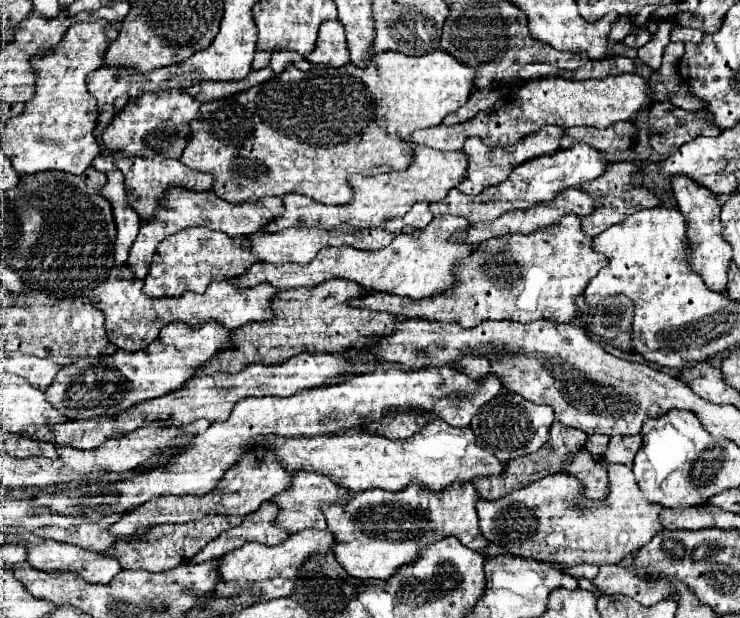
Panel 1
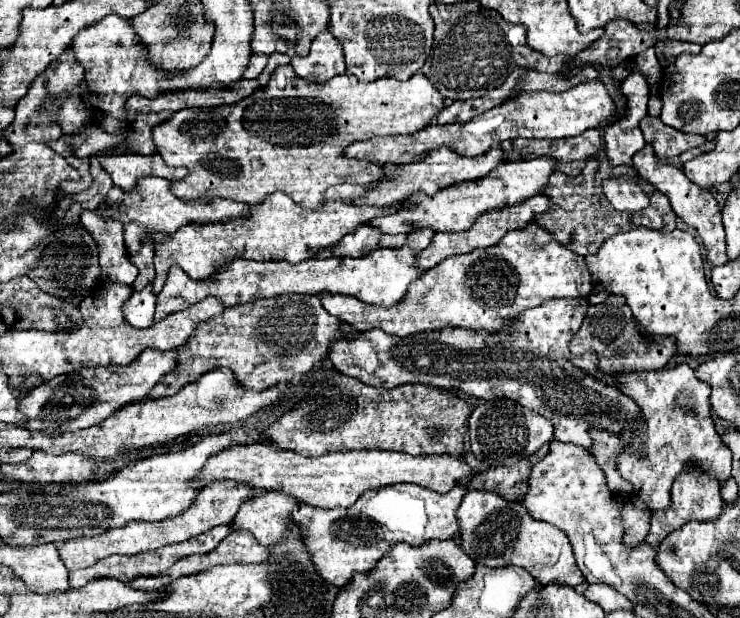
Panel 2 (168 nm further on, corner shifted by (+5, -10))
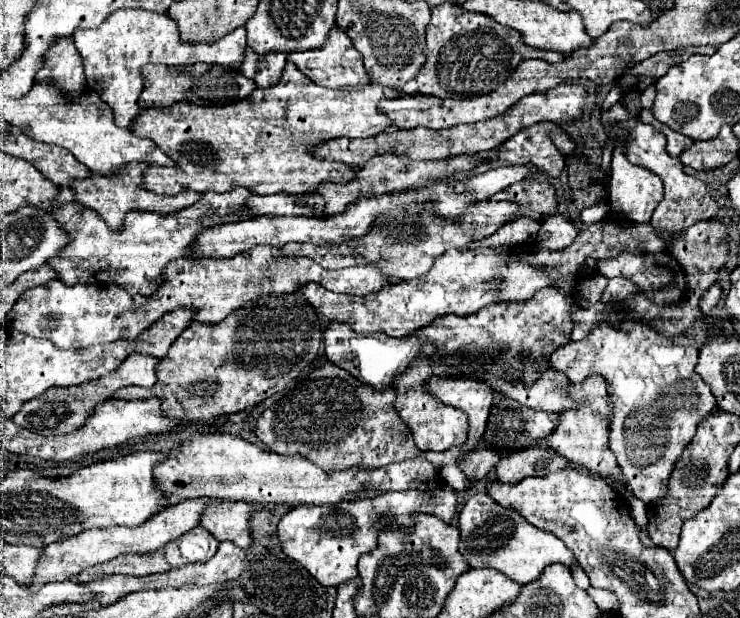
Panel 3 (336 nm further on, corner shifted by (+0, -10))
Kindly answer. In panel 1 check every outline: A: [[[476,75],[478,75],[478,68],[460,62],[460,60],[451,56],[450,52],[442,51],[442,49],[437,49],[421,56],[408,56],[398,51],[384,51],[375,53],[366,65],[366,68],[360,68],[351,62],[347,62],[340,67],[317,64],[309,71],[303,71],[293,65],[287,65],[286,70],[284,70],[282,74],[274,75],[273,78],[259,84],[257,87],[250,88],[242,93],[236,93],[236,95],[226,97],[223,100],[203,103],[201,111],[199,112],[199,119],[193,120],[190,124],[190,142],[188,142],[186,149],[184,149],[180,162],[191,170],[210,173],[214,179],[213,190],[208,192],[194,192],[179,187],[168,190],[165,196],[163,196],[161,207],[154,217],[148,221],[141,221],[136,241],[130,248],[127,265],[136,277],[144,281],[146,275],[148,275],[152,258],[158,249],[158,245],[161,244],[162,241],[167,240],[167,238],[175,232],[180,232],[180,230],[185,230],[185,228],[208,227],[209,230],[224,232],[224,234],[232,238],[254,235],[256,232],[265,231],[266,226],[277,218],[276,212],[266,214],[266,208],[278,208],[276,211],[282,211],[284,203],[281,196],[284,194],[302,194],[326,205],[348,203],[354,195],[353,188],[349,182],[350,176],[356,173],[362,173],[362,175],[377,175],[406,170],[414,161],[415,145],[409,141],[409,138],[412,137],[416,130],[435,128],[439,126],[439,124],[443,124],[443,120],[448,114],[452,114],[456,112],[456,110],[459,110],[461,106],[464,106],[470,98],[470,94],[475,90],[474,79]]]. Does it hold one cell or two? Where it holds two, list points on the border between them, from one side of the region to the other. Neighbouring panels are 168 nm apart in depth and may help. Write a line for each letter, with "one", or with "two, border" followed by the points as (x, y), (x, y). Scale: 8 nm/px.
A: two, border (213, 190), (216, 194), (230, 202), (254, 202), (266, 196), (280, 197)

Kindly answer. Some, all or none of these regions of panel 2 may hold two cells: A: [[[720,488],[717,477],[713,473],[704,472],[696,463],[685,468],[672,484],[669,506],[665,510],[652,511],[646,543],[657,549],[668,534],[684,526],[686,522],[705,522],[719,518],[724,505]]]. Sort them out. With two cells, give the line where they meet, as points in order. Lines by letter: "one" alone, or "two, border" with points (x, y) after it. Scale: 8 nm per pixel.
A: one

